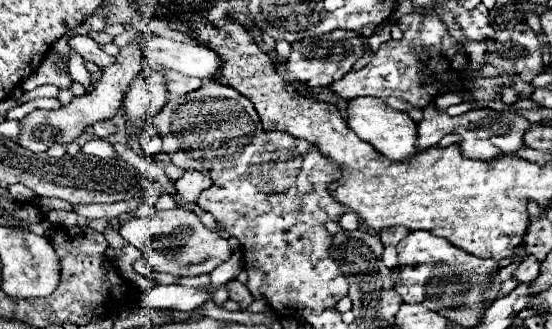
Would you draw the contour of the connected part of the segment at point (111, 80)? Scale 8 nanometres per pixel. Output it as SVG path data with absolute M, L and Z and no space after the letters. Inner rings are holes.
M126 44L120 48L120 54L116 56L116 64L104 68L96 88L80 98L74 98L68 106L62 106L58 110L34 110L26 118L20 120L20 134L18 134L18 144L26 150L32 152L46 152L52 144L70 144L74 138L78 138L88 126L100 122L100 120L110 120L118 114L122 106L122 98L128 90L128 84L132 78L142 70L144 66L144 56L140 56L140 48L136 44Z

